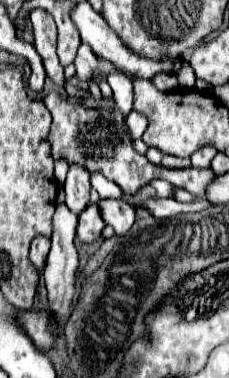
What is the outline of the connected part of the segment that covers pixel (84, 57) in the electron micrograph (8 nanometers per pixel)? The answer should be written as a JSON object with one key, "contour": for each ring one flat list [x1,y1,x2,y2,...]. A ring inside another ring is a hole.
{"contour":[[81,42,79,50,77,50,77,58,75,58,75,66,77,66,77,78,79,80,89,80,91,76,95,76,97,80,101,76,107,76,111,72,119,72,115,66,111,66,107,60,97,58,91,50,91,46,87,46,85,42]]}

